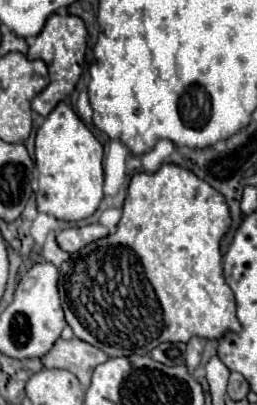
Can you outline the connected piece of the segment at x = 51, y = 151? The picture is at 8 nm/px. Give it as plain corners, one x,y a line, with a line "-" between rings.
59,103
37,129
35,165
39,171
37,209
63,221
89,219
103,199
103,147
93,133
83,125
77,113

